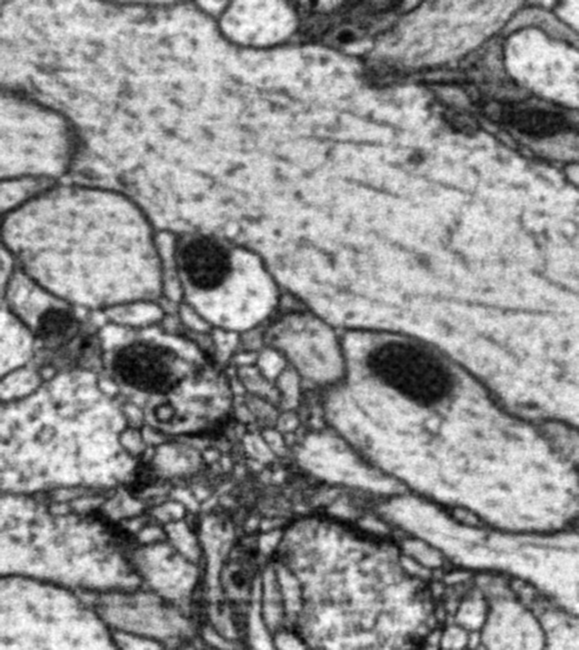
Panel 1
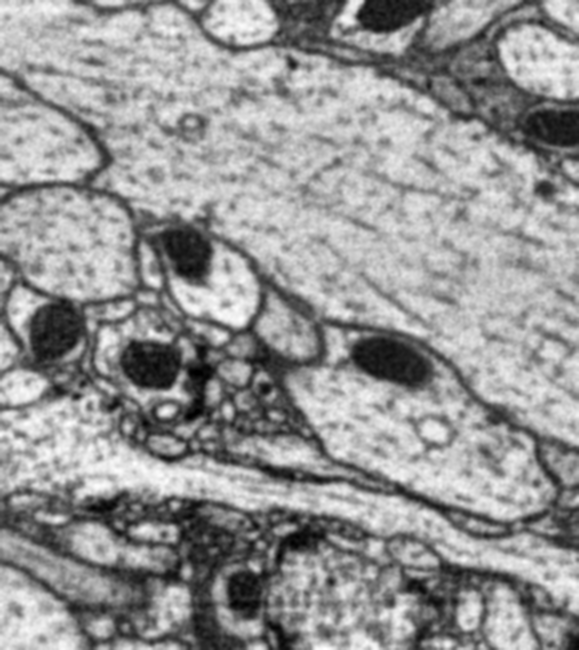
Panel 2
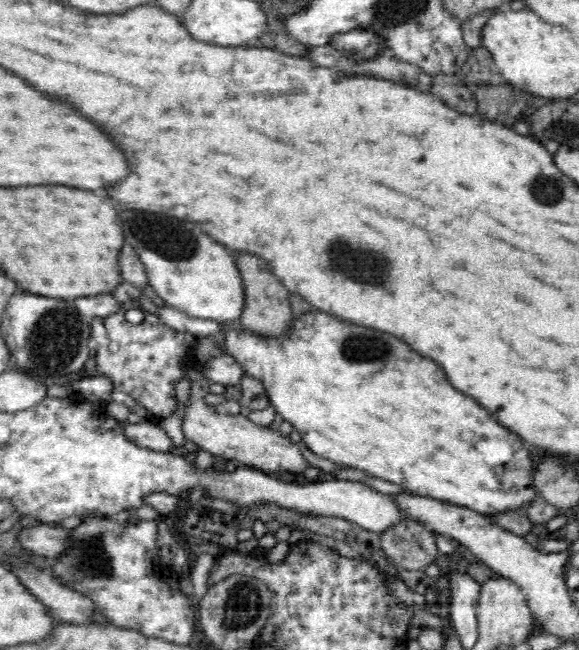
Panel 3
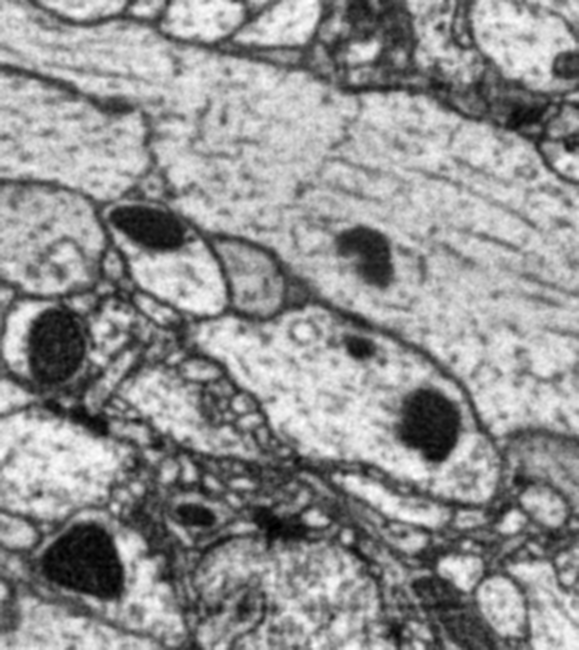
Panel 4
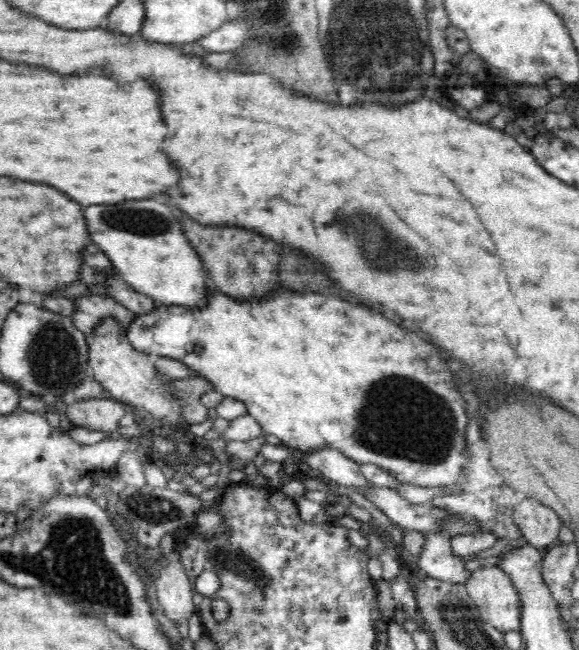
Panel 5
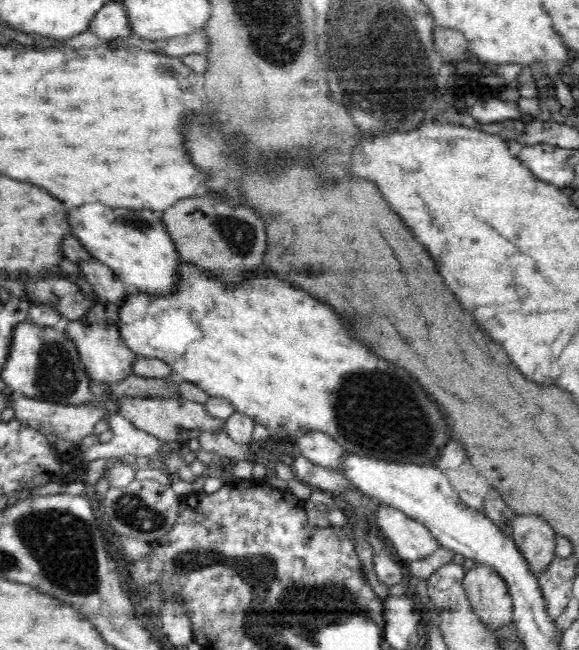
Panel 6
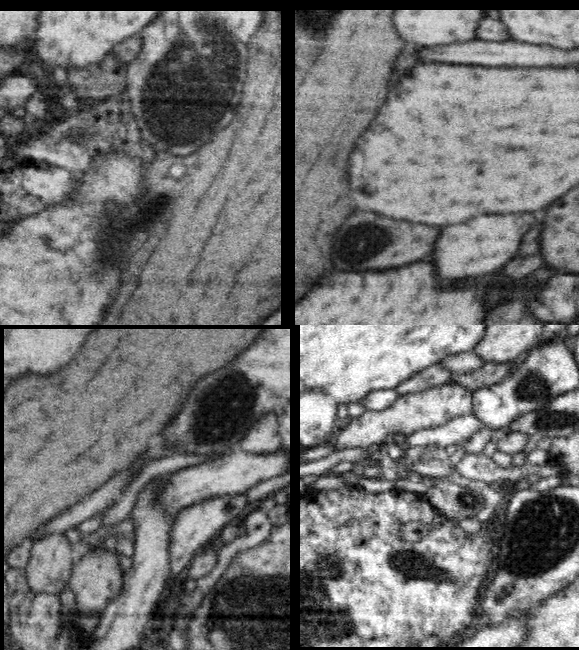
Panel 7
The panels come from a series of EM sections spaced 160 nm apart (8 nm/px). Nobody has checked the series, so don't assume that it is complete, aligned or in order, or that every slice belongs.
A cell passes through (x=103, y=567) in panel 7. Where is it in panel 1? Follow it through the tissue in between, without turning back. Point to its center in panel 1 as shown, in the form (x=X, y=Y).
(x=511, y=632)

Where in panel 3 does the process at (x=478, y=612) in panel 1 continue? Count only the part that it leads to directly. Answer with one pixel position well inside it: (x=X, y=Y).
(x=465, y=589)

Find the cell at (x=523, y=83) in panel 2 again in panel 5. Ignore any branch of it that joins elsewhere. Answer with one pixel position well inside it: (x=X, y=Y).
(x=527, y=39)

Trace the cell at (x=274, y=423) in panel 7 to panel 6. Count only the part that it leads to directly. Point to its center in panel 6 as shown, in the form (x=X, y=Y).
(x=319, y=448)

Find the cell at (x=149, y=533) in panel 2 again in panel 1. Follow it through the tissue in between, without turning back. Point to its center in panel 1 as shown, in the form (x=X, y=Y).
(x=178, y=533)

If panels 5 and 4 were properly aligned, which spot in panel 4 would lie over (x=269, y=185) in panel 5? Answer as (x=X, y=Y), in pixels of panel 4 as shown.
(x=269, y=185)

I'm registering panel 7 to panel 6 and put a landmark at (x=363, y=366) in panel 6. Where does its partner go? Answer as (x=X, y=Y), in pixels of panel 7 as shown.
(x=219, y=369)

